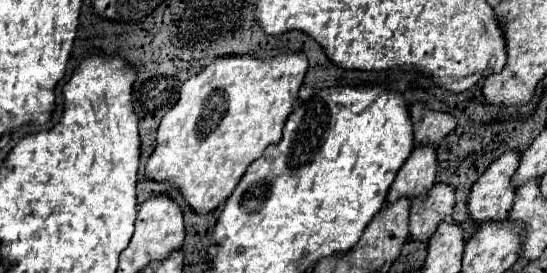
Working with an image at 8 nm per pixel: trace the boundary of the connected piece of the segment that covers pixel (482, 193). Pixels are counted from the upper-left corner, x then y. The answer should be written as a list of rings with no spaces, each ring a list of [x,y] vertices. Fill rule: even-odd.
[[[517,149],[505,151],[495,159],[485,173],[477,179],[469,193],[469,217],[477,223],[491,219],[507,219],[515,199],[515,187],[511,187],[511,177],[519,165],[521,153]]]

